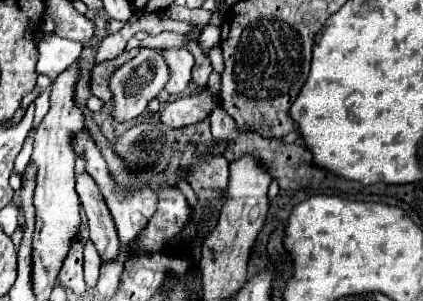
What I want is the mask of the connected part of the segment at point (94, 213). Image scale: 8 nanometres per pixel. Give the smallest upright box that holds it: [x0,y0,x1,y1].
[76,158,120,260]

